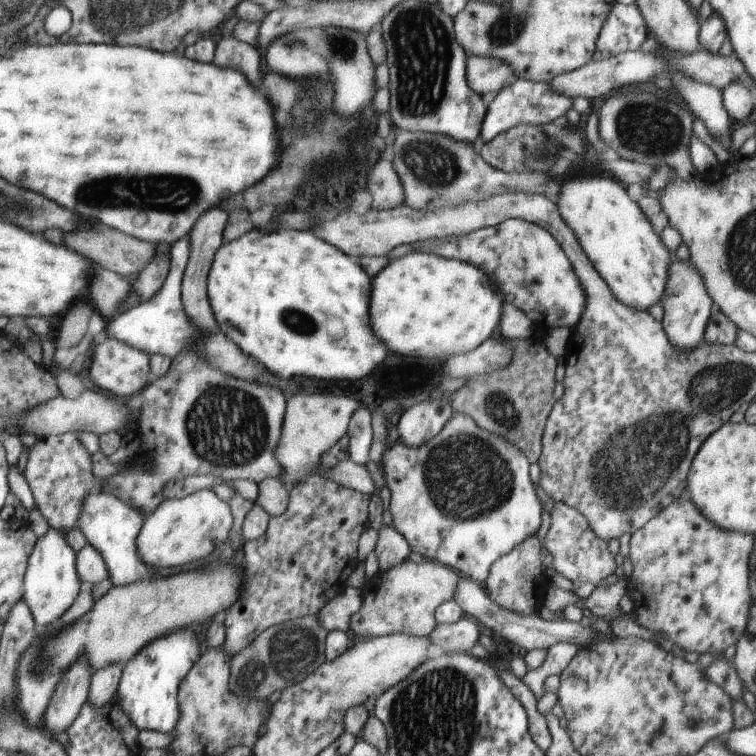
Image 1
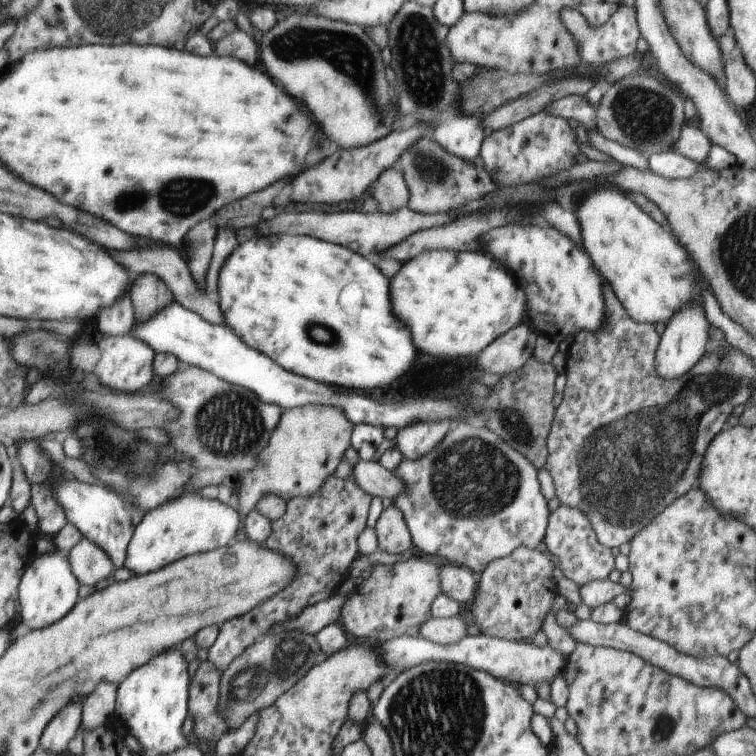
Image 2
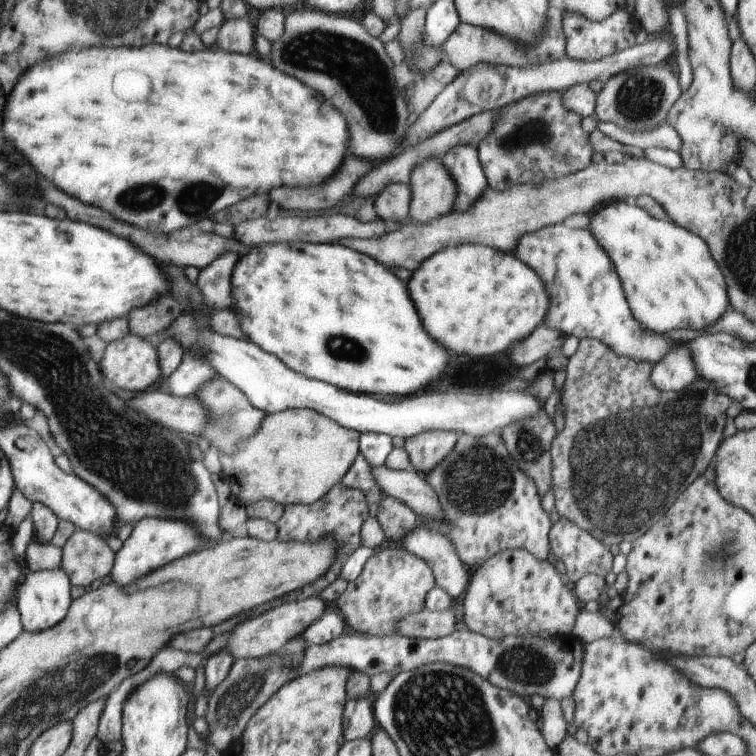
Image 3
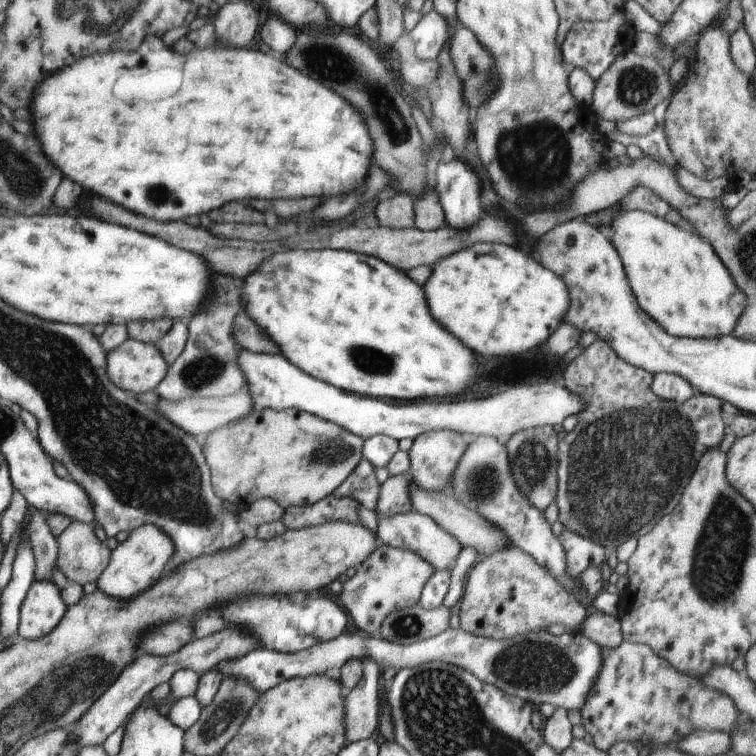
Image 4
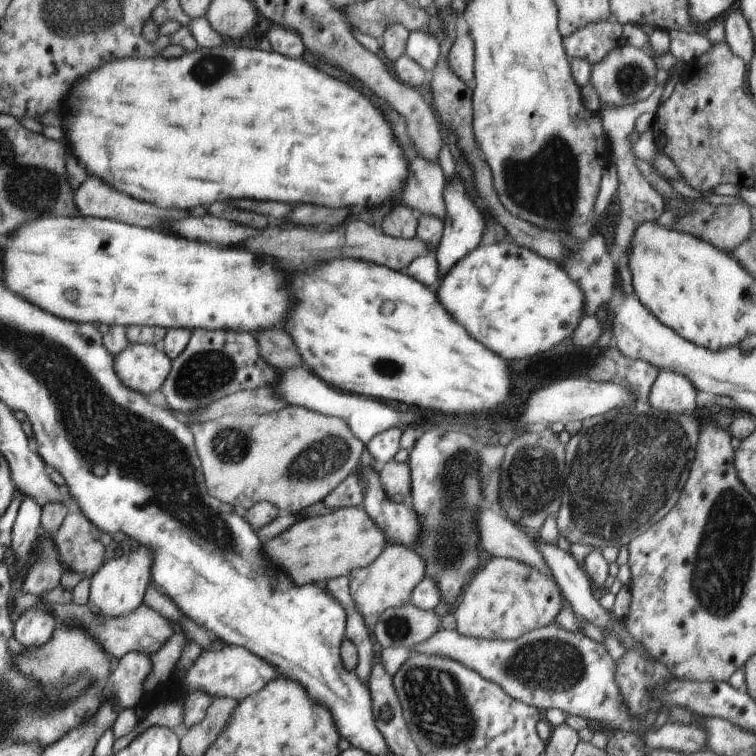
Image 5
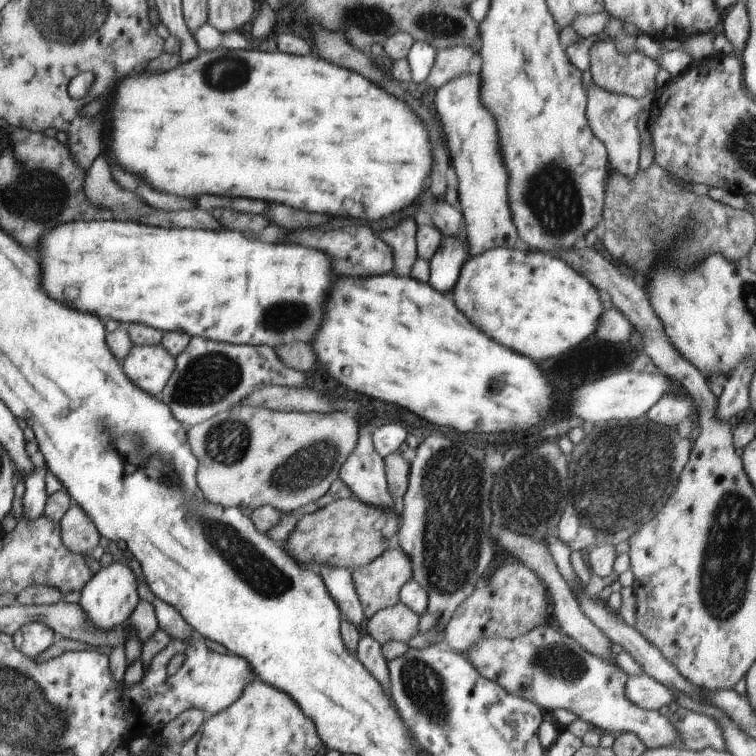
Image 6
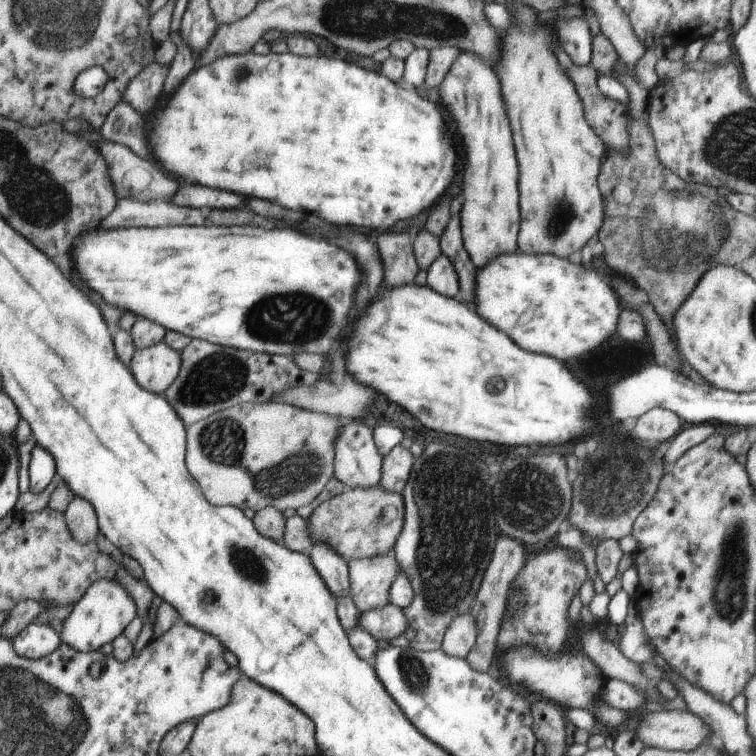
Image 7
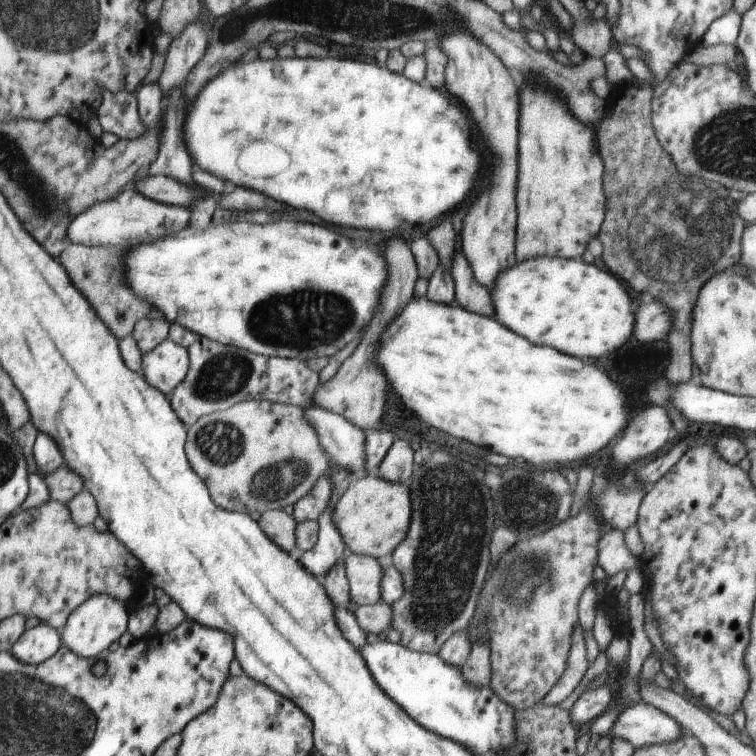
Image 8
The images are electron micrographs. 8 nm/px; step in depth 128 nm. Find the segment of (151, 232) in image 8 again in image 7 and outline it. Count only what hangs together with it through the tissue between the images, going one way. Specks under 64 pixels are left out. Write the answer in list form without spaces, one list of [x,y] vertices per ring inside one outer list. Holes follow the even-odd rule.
[[[125,197],[118,201],[115,210],[100,222],[98,228],[110,231],[124,228],[172,227],[182,224],[198,226],[202,222],[208,224],[208,217],[206,212],[200,209],[180,207],[168,201],[148,202]]]

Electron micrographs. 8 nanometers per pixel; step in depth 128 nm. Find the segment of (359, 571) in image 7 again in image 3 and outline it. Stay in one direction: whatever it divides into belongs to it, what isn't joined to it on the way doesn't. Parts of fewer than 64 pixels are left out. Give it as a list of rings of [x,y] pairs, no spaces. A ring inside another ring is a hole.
[[[385,544],[381,552],[368,558],[361,574],[348,582],[336,604],[352,630],[374,636],[390,636],[396,634],[396,624],[402,618],[425,609],[426,597],[434,586],[435,576],[423,558],[410,554],[402,546]]]

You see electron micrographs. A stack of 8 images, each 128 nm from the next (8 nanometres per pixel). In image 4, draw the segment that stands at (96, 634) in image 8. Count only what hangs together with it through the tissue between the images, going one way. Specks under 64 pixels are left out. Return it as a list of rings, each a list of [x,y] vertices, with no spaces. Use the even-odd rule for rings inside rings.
[[[154,524],[139,526],[136,532],[130,533],[125,541],[112,550],[110,564],[100,580],[96,581],[97,588],[104,594],[110,594],[112,598],[120,598],[120,600],[138,597],[162,578],[164,568],[172,558],[172,552],[174,552],[172,540],[162,530],[158,530],[158,526]]]

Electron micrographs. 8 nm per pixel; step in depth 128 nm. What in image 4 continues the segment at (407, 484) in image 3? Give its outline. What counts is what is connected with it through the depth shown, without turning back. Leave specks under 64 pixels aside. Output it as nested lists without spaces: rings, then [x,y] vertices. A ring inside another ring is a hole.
[[[410,480],[410,500],[414,510],[424,516],[430,516],[438,526],[441,526],[446,532],[449,532],[462,547],[470,546],[474,550],[478,550],[484,556],[490,556],[498,550],[508,548],[508,538],[506,534],[502,534],[502,530],[498,530],[496,526],[492,526],[490,522],[486,522],[484,518],[480,518],[478,512],[468,510],[468,506],[464,508],[456,496],[450,492],[436,491],[428,492],[414,485],[414,480]]]

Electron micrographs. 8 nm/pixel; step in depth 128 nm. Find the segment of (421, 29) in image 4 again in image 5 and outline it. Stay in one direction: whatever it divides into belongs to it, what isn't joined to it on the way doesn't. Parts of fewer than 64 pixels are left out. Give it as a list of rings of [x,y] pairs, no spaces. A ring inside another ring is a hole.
[[[412,30],[409,33],[404,55],[418,62],[422,68],[426,68],[426,72],[430,75],[440,58],[440,43],[424,30]]]

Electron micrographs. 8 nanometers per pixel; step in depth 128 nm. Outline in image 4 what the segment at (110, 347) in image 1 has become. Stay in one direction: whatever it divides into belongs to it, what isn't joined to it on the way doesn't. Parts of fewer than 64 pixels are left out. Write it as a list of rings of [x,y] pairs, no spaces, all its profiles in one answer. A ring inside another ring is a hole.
[[[132,338],[111,350],[108,374],[112,374],[116,386],[134,394],[154,391],[167,376],[162,352],[158,352],[154,344],[140,344]]]

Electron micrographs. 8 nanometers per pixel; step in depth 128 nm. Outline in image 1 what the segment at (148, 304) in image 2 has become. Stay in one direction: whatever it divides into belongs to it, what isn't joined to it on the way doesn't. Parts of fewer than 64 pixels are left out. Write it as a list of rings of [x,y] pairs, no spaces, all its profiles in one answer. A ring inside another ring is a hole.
[[[166,242],[156,244],[156,258],[152,258],[152,262],[147,263],[139,272],[134,282],[134,290],[142,303],[150,300],[162,288],[169,272],[171,248],[172,245]]]

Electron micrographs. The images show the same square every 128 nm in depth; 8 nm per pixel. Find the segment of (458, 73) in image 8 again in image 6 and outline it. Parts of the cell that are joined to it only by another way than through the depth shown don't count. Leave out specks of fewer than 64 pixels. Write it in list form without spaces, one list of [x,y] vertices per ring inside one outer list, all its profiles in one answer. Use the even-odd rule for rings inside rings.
[[[476,72],[461,74],[437,89],[436,110],[442,120],[448,148],[452,154],[452,164],[458,174],[460,204],[464,216],[464,238],[471,256],[494,248],[514,248],[518,242],[518,232],[512,222],[512,212],[508,206],[508,170],[502,162],[500,140],[496,118],[480,102],[480,75]]]

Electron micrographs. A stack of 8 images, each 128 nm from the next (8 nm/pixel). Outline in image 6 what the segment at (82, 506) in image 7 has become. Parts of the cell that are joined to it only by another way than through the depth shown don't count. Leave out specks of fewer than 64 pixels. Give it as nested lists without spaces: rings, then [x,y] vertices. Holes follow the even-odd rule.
[[[72,504],[59,522],[63,542],[74,554],[91,554],[100,542],[98,527],[83,507]]]

